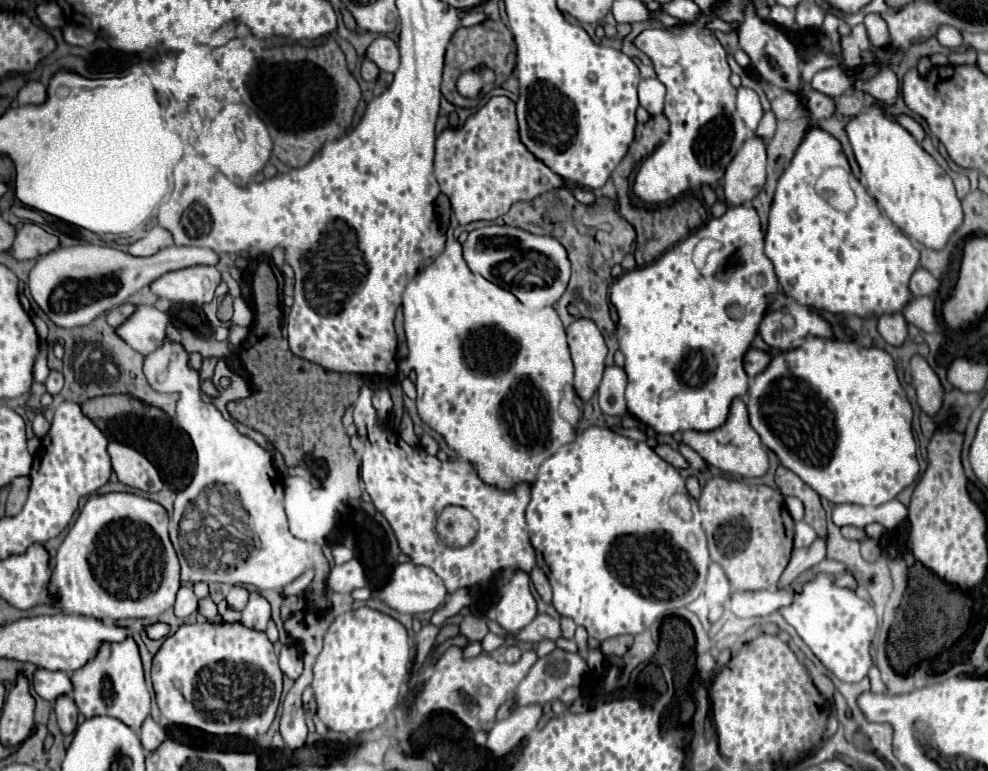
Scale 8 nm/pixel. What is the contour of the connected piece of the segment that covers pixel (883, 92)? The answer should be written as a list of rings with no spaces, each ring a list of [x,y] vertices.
[[[882,69],[872,81],[868,81],[864,85],[864,91],[874,95],[876,101],[882,101],[882,103],[892,103],[890,99],[896,99],[898,95],[898,79],[896,79],[896,73],[892,69]]]

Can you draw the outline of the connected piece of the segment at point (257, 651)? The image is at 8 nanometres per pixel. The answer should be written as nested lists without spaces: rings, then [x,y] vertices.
[[[184,623],[178,627],[178,631],[170,637],[164,639],[162,647],[158,649],[158,653],[154,655],[154,661],[152,661],[152,683],[154,683],[154,693],[156,693],[156,703],[160,707],[160,713],[162,713],[162,719],[164,723],[168,725],[188,725],[188,727],[196,727],[196,729],[202,729],[206,733],[212,733],[212,735],[240,735],[240,737],[248,737],[248,739],[254,739],[262,733],[266,733],[274,721],[274,715],[276,715],[276,709],[278,709],[278,703],[280,703],[280,695],[282,695],[282,671],[278,667],[278,655],[274,653],[274,645],[272,641],[268,639],[268,635],[264,631],[256,631],[256,629],[250,629],[250,627],[244,627],[242,623]]]

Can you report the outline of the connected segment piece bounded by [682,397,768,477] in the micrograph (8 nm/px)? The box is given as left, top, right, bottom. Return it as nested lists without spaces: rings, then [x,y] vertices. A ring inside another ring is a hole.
[[[740,397],[732,401],[728,419],[722,427],[718,427],[714,431],[686,431],[682,435],[682,443],[690,445],[708,465],[728,471],[728,473],[734,473],[734,475],[762,477],[768,471],[768,455],[762,449],[758,433],[748,423],[746,403]]]

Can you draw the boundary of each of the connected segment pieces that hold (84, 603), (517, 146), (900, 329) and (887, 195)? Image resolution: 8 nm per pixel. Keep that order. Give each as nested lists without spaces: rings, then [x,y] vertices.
[[[104,493],[90,495],[80,509],[76,521],[68,529],[58,553],[52,573],[52,595],[58,595],[54,603],[64,613],[86,615],[100,621],[116,619],[154,619],[162,611],[174,605],[176,591],[180,587],[180,567],[174,547],[168,539],[168,513],[160,503],[132,495],[132,493]]]
[[[504,95],[492,97],[482,109],[472,113],[462,129],[444,129],[436,139],[436,157],[434,157],[434,175],[440,183],[442,193],[448,195],[452,211],[460,225],[474,221],[494,221],[510,211],[518,201],[532,201],[548,191],[564,187],[564,179],[546,167],[536,155],[532,155],[526,145],[520,141],[516,103]]]
[[[902,313],[880,315],[878,317],[878,333],[890,345],[902,345],[906,339],[906,321]]]
[[[878,103],[868,105],[846,125],[854,157],[866,177],[866,187],[878,207],[908,237],[930,249],[942,249],[962,223],[962,205],[952,179],[922,149],[922,145],[894,119],[886,117]]]

